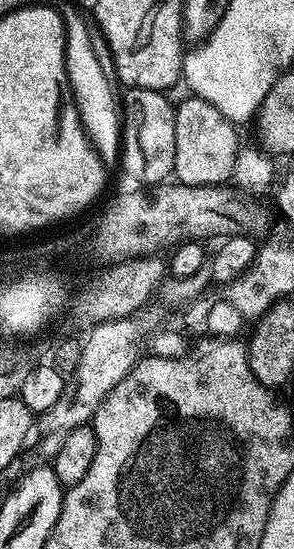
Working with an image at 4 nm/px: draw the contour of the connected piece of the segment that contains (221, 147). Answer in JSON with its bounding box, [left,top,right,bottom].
[174,95,242,185]

